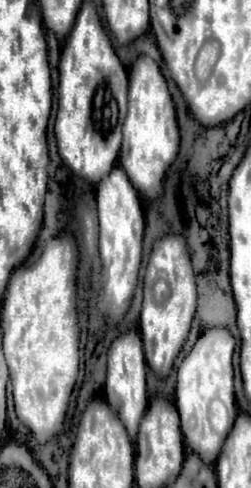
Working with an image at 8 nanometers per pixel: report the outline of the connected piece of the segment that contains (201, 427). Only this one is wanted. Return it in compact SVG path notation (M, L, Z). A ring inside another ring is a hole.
M207 329L197 337L191 351L185 355L175 389L175 407L181 417L181 429L185 445L199 453L203 461L215 463L223 441L227 439L231 425L235 423L235 393L233 393L233 365L231 357L235 351L235 339L227 329Z

